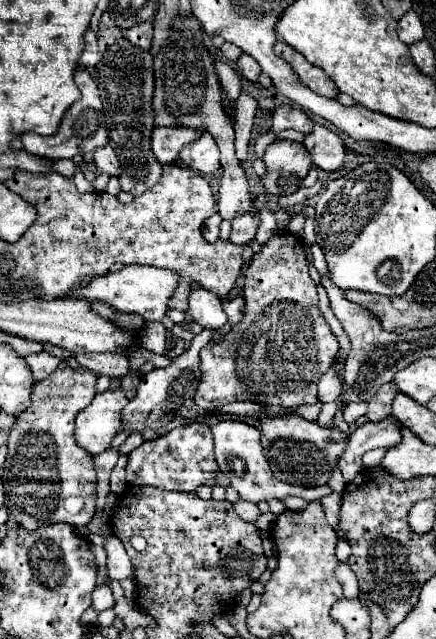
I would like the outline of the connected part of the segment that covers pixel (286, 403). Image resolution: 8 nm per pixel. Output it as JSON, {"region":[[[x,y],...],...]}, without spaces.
{"region":[[[277,232],[259,254],[253,256],[245,276],[245,316],[223,342],[209,342],[201,350],[205,364],[201,368],[201,380],[195,392],[195,404],[199,408],[219,408],[229,402],[263,402],[271,406],[297,408],[317,402],[317,382],[329,370],[339,342],[327,326],[317,306],[317,286],[309,276],[309,264],[305,256],[305,244],[299,236]]]}

